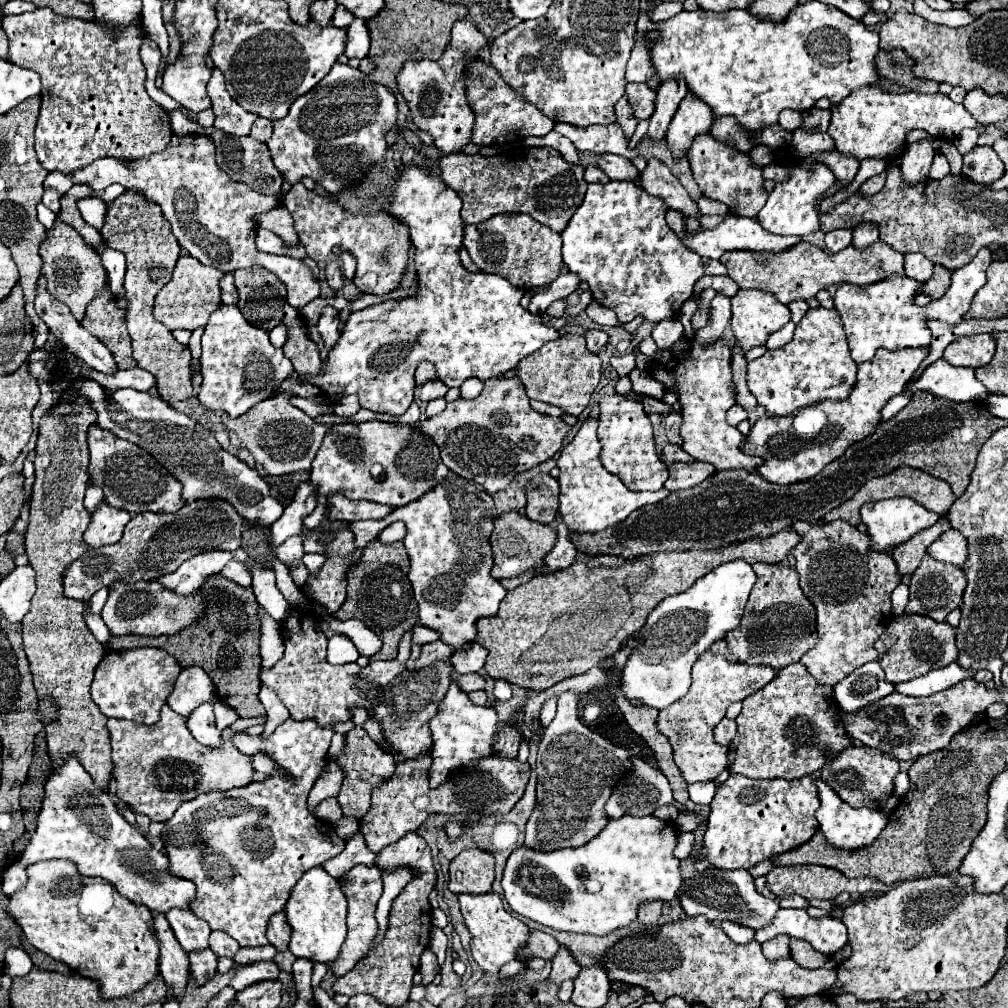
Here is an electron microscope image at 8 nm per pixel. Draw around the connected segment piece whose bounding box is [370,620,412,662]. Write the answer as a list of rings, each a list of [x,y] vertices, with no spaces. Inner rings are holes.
[[[408,620],[408,626],[406,622],[400,624],[400,626],[394,626],[394,628],[384,628],[384,630],[378,630],[380,638],[382,638],[382,650],[370,658],[370,662],[374,660],[394,660],[396,654],[398,654],[398,642],[402,638],[402,634],[412,628],[412,622]]]

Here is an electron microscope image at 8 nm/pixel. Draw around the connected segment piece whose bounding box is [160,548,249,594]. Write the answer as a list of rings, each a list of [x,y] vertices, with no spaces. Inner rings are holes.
[[[242,548],[232,552],[224,552],[224,550],[202,552],[198,556],[188,558],[184,564],[180,564],[176,572],[162,576],[160,584],[180,594],[192,594],[202,588],[206,578],[220,574],[220,570],[228,564],[228,560],[232,559],[244,562],[249,559],[249,555]]]

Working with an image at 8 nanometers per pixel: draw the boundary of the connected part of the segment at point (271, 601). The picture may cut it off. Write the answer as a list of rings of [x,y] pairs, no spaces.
[[[253,561],[250,572],[252,574],[251,587],[258,604],[282,626],[282,622],[288,618],[292,608],[286,602],[286,598],[282,596],[282,592],[276,588],[274,570],[270,570],[270,568],[266,570]]]

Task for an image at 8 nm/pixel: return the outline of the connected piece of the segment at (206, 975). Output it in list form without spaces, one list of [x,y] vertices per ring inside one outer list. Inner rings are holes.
[[[209,947],[200,952],[188,953],[188,958],[190,958],[190,976],[194,978],[196,986],[206,984],[216,974],[218,956]]]

